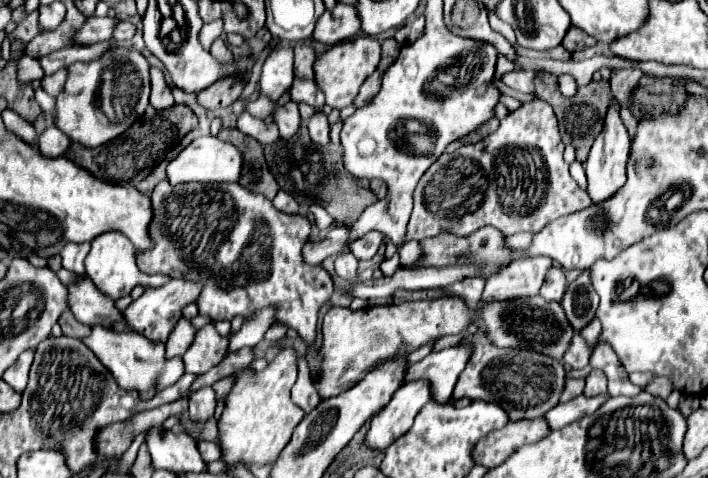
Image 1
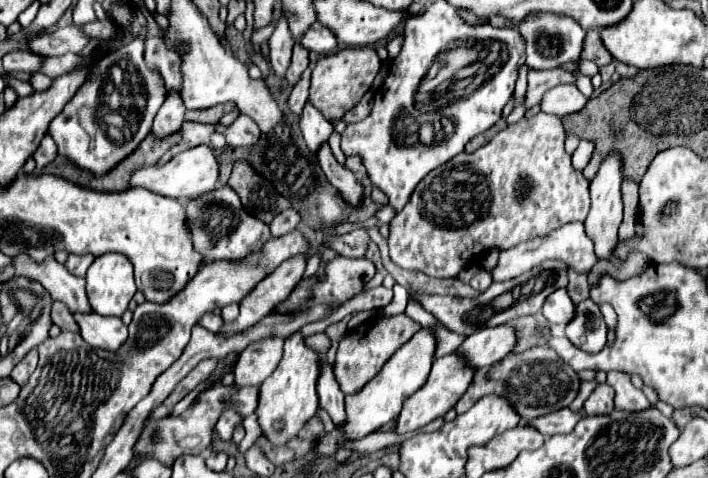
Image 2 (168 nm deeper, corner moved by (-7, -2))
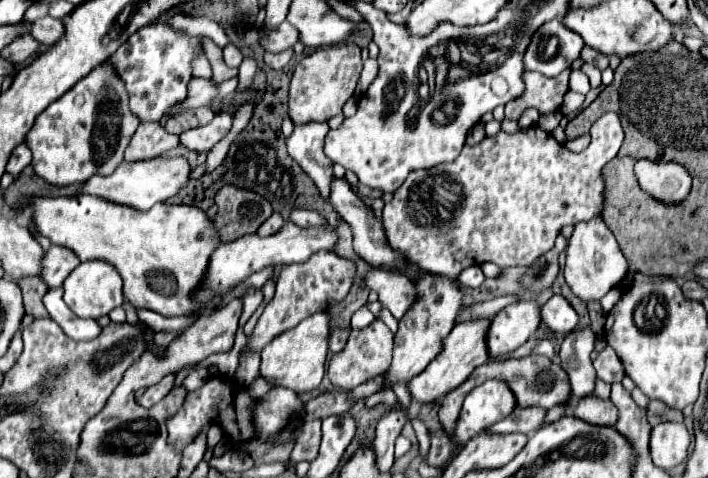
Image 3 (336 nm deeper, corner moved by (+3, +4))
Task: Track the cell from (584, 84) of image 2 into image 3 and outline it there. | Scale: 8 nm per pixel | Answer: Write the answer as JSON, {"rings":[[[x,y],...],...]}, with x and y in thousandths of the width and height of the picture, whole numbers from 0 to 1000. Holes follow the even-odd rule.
{"rings":[[[804,188],[804,192],[798,197],[798,213],[795,213],[795,222],[792,222],[792,238],[795,238],[795,243],[801,243],[801,247],[806,247],[809,238],[815,238],[815,234],[821,230],[823,209],[826,209],[826,201],[812,197],[812,192],[806,192],[806,188]]]}

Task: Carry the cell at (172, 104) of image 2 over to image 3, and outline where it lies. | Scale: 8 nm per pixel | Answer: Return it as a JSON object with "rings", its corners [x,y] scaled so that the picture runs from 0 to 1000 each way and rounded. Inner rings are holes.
{"rings":[[[208,255],[191,272],[191,280],[177,314],[177,335],[194,339],[194,335],[222,331],[222,326],[230,326],[233,318],[250,310],[250,301],[253,301],[253,289],[233,276],[225,255],[216,255],[216,259]]]}

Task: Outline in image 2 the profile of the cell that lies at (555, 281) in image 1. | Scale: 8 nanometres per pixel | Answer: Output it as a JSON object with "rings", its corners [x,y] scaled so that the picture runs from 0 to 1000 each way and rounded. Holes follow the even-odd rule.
{"rings":[[[798,603],[784,607],[784,615],[778,615],[767,636],[767,661],[778,678],[801,678],[809,665],[809,657],[812,657],[812,636]]]}

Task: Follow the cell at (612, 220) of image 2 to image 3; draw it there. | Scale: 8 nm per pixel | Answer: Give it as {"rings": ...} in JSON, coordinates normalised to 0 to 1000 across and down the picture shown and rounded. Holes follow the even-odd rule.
{"rings":[[[843,452],[832,464],[815,469],[809,494],[804,498],[801,540],[795,561],[795,577],[806,611],[826,636],[835,628],[849,628],[863,603],[869,603],[883,582],[883,573],[886,573],[886,544],[877,531],[874,510],[869,494],[860,485],[860,477],[855,473],[852,456]]]}

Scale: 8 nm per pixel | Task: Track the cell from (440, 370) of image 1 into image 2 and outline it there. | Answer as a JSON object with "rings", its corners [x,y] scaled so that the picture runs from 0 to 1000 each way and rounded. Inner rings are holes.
{"rings":[[[708,678],[699,686],[682,686],[665,699],[643,741],[660,757],[665,770],[682,770],[705,757],[710,745],[722,736],[727,720],[727,695],[719,678]]]}

